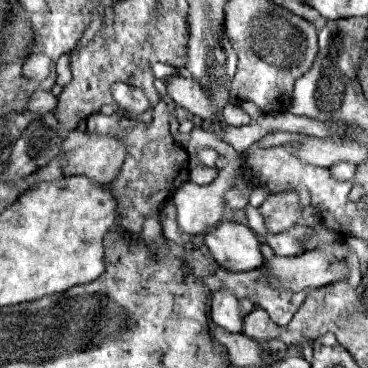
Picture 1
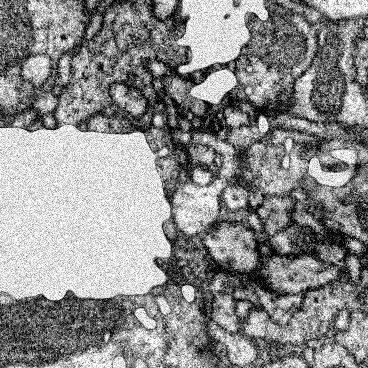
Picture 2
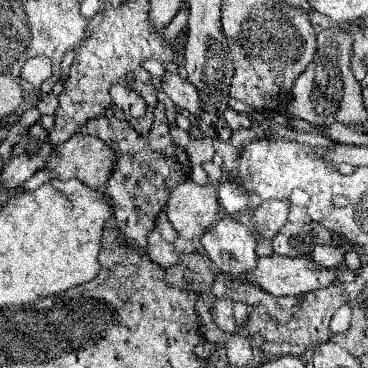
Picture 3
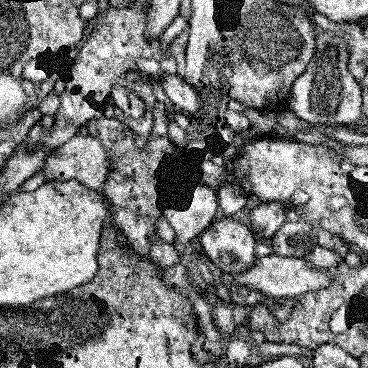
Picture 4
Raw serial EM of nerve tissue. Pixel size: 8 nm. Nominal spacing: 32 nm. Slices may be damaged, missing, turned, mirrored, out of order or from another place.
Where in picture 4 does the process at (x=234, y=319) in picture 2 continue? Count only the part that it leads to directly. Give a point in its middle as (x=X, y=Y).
(x=222, y=316)

